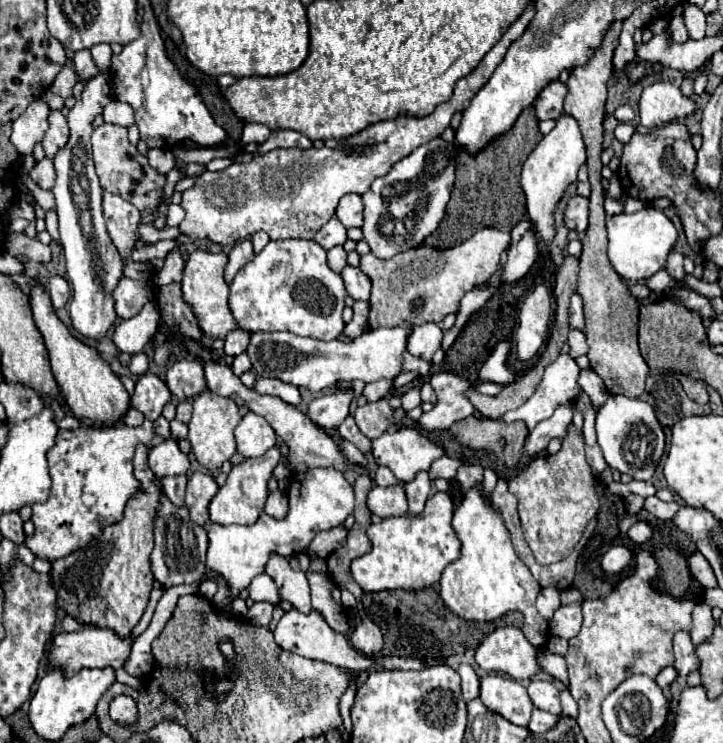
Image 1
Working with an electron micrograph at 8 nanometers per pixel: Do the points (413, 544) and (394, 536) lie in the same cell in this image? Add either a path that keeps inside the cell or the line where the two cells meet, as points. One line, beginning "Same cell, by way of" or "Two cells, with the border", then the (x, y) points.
Same cell, by way of (404, 538)

